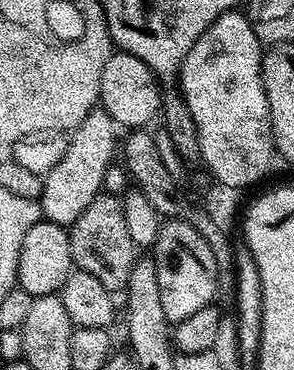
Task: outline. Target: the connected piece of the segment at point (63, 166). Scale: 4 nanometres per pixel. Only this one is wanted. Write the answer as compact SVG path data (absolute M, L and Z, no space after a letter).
M96 107L68 138L63 158L44 176L40 198L43 218L67 227L80 219L84 207L88 207L88 203L92 203L92 199L96 199L103 192L104 175L115 160L120 133L105 109Z

